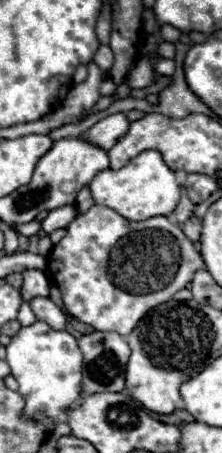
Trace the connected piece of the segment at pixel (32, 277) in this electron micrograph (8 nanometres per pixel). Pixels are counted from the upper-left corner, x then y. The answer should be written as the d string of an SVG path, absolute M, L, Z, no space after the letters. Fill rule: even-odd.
M24 271L24 283L22 283L22 299L30 301L34 297L48 297L48 289L50 289L50 281L42 271Z

